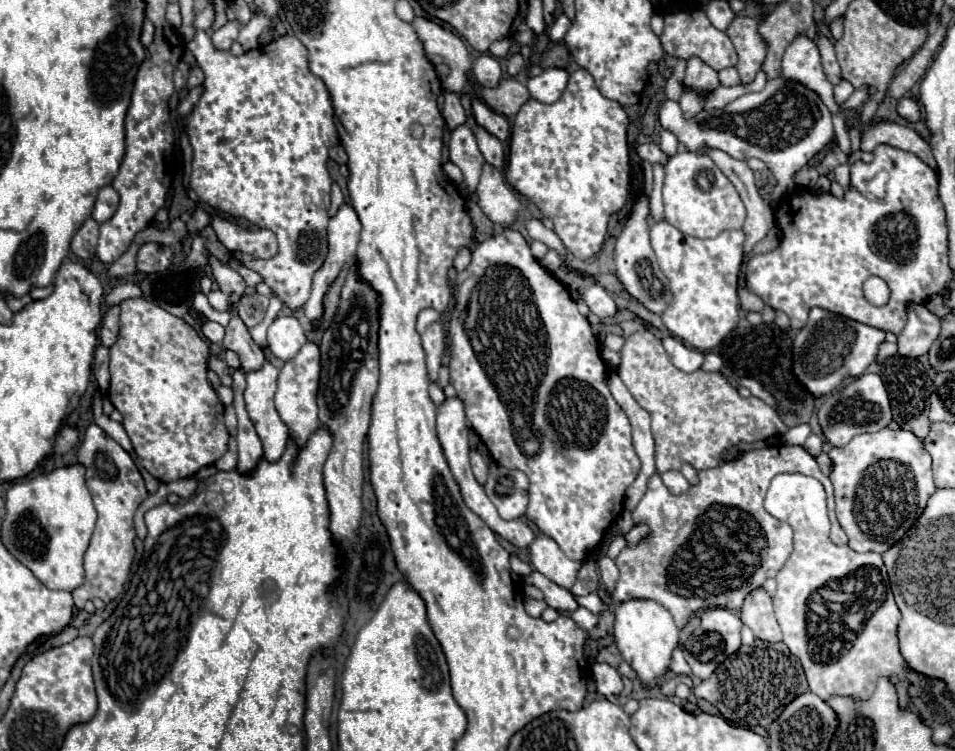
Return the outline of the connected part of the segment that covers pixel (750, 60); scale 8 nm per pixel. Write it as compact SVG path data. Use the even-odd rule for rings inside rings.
M735 16L735 20L727 28L727 36L733 40L733 46L737 48L737 56L739 56L735 68L739 72L741 84L753 82L767 54L767 42L759 34L759 24L761 18Z

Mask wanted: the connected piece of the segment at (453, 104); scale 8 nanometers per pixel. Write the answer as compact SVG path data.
M443 92L445 104L443 104L443 118L449 128L455 128L459 124L465 124L465 110L461 106L461 100L455 92Z

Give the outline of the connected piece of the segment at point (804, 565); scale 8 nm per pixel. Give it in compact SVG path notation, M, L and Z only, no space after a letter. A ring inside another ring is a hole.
M797 472L777 474L771 480L769 492L765 496L765 510L775 518L785 520L793 528L793 552L775 578L777 592L773 596L773 608L783 632L783 642L803 664L809 690L823 700L829 700L835 694L867 700L875 690L877 678L889 676L899 688L899 702L907 706L907 676L903 670L905 660L899 652L897 642L897 626L901 620L901 612L895 604L881 554L859 554L829 540L831 522L827 516L827 496L817 478Z

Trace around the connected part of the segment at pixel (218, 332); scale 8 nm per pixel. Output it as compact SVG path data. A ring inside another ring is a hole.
M207 322L203 326L203 336L209 342L213 342L213 344L221 344L223 342L223 336L225 336L225 328L221 324L217 324L217 322Z

